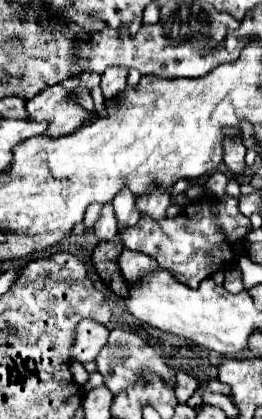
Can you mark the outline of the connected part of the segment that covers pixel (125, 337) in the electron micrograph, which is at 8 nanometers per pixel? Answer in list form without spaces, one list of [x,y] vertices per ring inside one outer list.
[[[112,329],[110,331],[110,337],[108,337],[108,343],[102,347],[102,351],[98,353],[98,357],[94,359],[96,365],[98,365],[98,371],[102,373],[104,377],[104,385],[110,387],[110,391],[116,395],[120,393],[122,389],[134,385],[136,377],[140,373],[146,373],[146,371],[154,371],[158,373],[160,377],[166,379],[166,383],[172,383],[176,385],[176,377],[174,377],[174,371],[154,353],[152,347],[148,347],[134,331],[124,331],[124,329]]]

